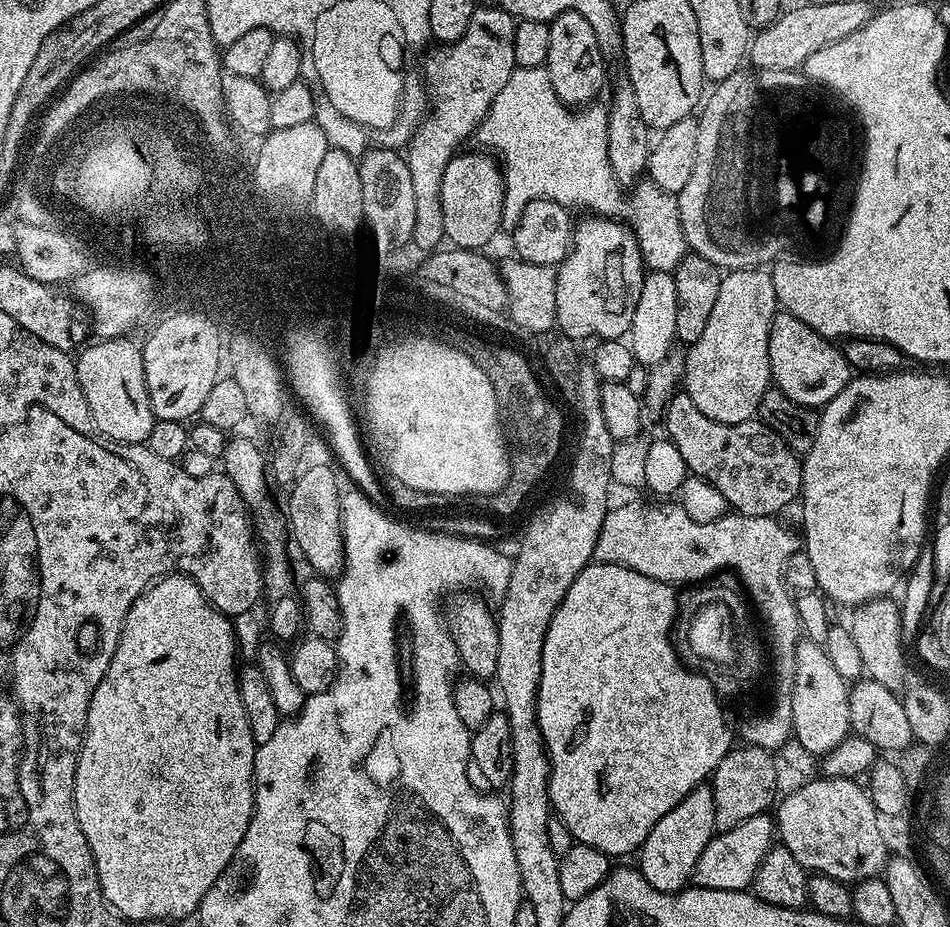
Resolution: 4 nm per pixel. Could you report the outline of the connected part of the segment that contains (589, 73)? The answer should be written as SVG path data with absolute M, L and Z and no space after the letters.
M563 12L548 24L550 30L550 54L547 69L554 94L563 104L569 106L588 106L597 99L600 91L605 91L604 64L606 57L600 53L600 40L594 34L594 26L577 12Z

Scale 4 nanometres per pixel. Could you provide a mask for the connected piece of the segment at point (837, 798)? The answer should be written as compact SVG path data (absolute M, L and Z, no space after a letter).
M832 777L812 778L801 784L804 785L797 792L790 793L784 801L781 799L774 808L774 823L782 847L790 850L790 854L812 874L830 876L847 884L877 877L886 867L890 853L880 834L878 811L867 789L855 779Z

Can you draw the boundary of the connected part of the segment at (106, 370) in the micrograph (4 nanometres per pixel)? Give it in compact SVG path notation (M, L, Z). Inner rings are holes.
M97 339L96 344L89 343L85 352L75 357L76 373L87 415L96 423L95 431L119 444L142 444L148 439L154 417L146 386L144 353L141 345L130 339Z

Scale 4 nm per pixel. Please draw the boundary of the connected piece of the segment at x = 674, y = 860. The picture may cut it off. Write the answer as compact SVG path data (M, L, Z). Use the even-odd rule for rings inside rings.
M702 783L690 790L690 794L686 794L686 798L682 798L682 802L670 810L670 814L658 818L658 826L646 834L646 842L638 850L638 870L642 878L646 878L654 890L681 891L691 881L694 866L698 866L698 858L702 858L702 850L706 850L717 831L714 794L707 783Z

